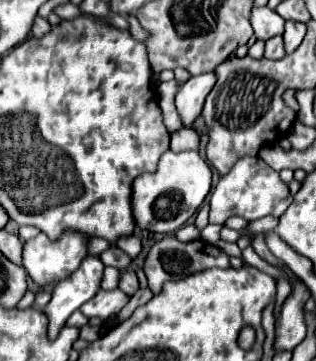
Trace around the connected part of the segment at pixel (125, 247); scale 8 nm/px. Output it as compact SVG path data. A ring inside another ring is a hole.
M122 235L118 241L116 241L116 247L120 247L122 251L126 251L130 257L136 257L142 249L140 245L140 239L134 237L134 235Z

